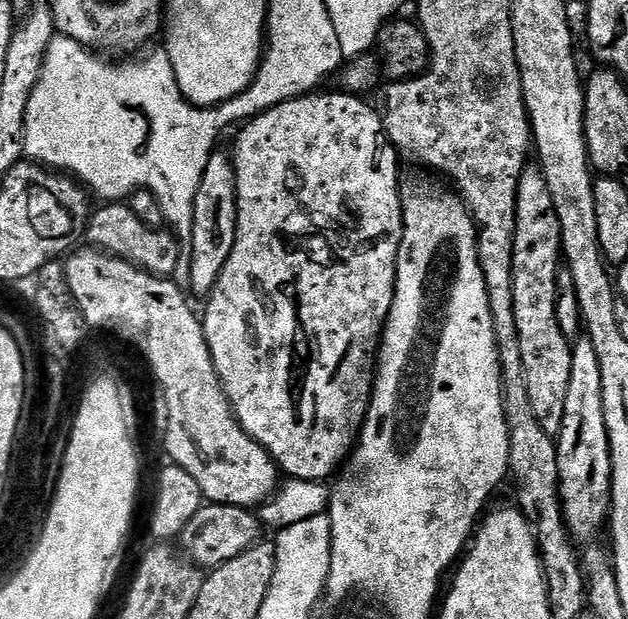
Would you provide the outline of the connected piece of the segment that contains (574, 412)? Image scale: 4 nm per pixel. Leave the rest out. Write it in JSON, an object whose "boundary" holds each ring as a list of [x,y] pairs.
{"boundary":[[[580,337],[572,343],[572,356],[570,357],[570,390],[566,392],[566,417],[562,417],[562,429],[556,444],[556,460],[558,461],[557,476],[560,478],[560,506],[564,509],[564,523],[568,526],[568,533],[573,540],[588,539],[600,526],[605,526],[610,515],[610,504],[612,502],[612,458],[608,448],[608,434],[606,433],[606,417],[604,416],[604,406],[602,405],[602,369],[598,365],[598,352],[594,349],[594,341],[587,337]]]}

